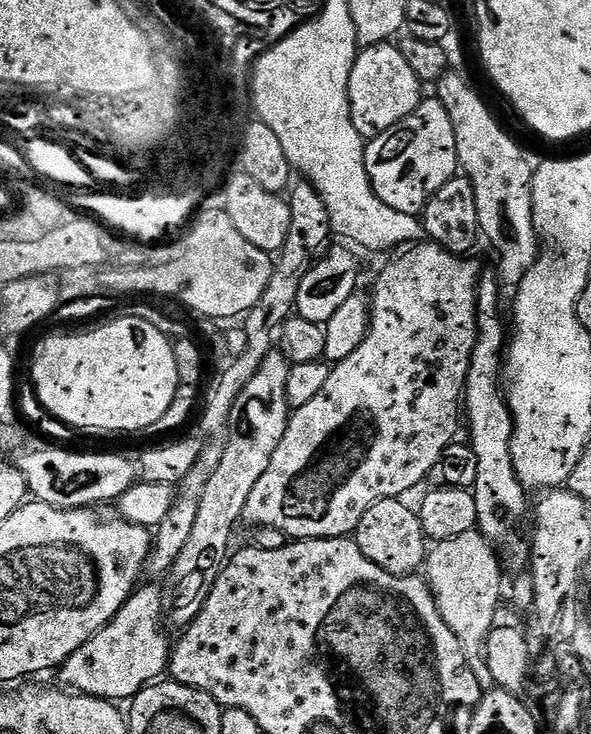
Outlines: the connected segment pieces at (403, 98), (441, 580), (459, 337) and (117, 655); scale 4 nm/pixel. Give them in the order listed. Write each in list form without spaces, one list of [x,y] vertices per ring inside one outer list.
[[[395,43],[375,44],[369,48],[361,47],[356,61],[350,70],[350,118],[354,118],[354,130],[365,138],[371,138],[398,126],[406,114],[417,108],[422,99],[422,85],[418,74],[410,70],[406,58],[402,58]]]
[[[472,529],[458,538],[433,545],[425,559],[424,568],[426,579],[436,594],[436,604],[442,618],[459,638],[467,664],[478,679],[480,690],[483,693],[491,692],[496,684],[484,655],[484,645],[496,626],[496,612],[502,594],[504,571],[499,555],[477,529]]]
[[[431,242],[414,243],[405,247],[399,254],[393,255],[388,265],[375,277],[372,292],[370,291],[370,311],[372,320],[368,324],[368,337],[350,354],[350,358],[335,361],[330,378],[326,378],[326,386],[322,386],[318,398],[306,402],[306,406],[295,409],[288,417],[286,434],[282,442],[278,442],[278,450],[274,450],[274,458],[270,458],[270,466],[250,494],[250,502],[246,502],[244,511],[247,523],[253,526],[273,527],[289,538],[298,540],[327,540],[344,538],[355,533],[358,522],[362,522],[362,514],[374,506],[374,502],[395,500],[407,497],[411,488],[427,481],[434,466],[443,459],[445,453],[453,447],[452,439],[456,431],[462,428],[462,404],[464,383],[468,377],[468,367],[472,351],[476,345],[476,287],[480,285],[481,265],[468,260],[467,255],[448,252],[440,244]]]
[[[146,584],[137,587],[107,626],[60,665],[59,683],[65,689],[82,696],[97,696],[99,700],[128,702],[149,684],[157,683],[163,672],[165,675],[169,671],[174,644],[164,633],[166,600],[160,597],[158,585]]]

